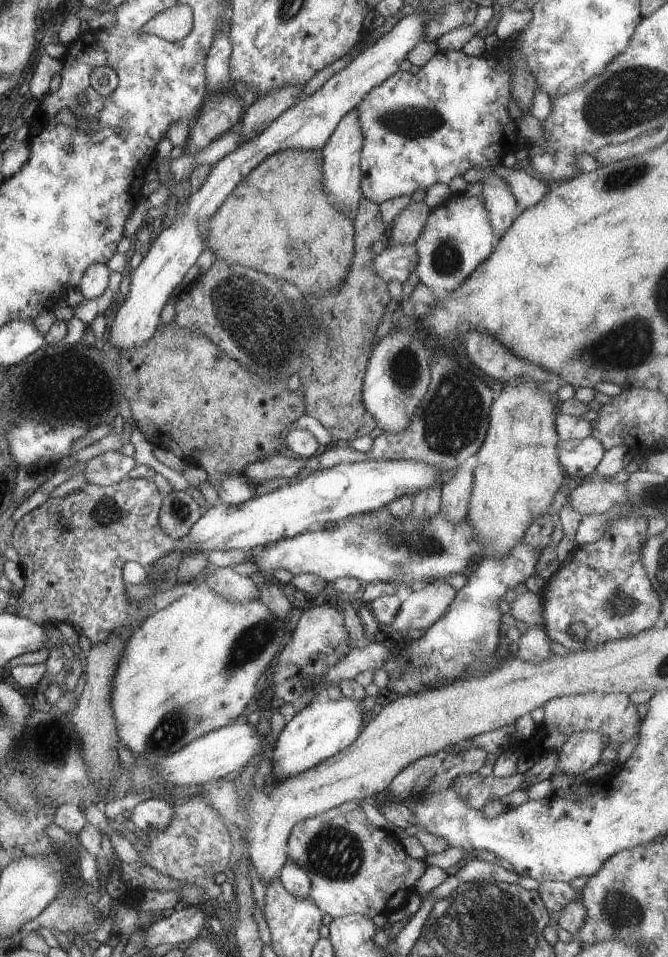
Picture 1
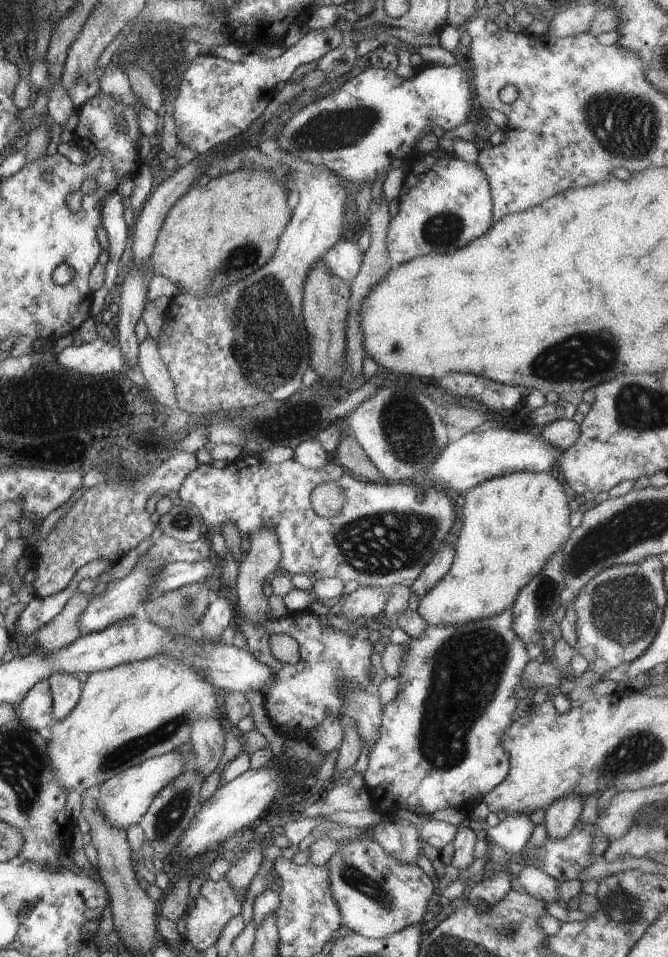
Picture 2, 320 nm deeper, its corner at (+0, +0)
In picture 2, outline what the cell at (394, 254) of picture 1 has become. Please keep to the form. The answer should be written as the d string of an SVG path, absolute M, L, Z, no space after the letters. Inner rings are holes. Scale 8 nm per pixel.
M340 239L323 256L323 266L338 278L350 283L356 278L363 261L355 239Z

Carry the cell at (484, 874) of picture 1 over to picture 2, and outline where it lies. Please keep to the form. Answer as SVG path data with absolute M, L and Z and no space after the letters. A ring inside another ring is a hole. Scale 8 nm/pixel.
M527 865L520 874L519 877L516 878L518 882L522 885L526 893L532 895L534 898L543 900L547 904L554 904L554 902L558 903L560 906L565 906L564 904L560 904L561 898L559 897L559 882L552 878L549 874L546 874L542 869L534 865Z

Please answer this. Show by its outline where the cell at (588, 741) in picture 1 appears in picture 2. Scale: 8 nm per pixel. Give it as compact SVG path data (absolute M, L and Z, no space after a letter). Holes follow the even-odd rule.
M566 795L545 810L544 824L550 839L563 839L580 822L583 800L578 795Z

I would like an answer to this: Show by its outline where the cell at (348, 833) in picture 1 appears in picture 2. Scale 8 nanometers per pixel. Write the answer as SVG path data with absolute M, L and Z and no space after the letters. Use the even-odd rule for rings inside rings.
M370 836L348 837L339 842L339 849L327 862L331 894L342 913L344 927L369 939L385 939L406 927L418 925L429 917L428 900L438 890L437 881L429 877L417 864L407 865L390 856L379 842Z

